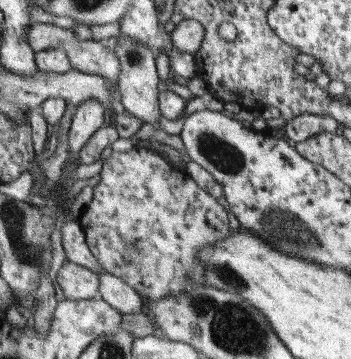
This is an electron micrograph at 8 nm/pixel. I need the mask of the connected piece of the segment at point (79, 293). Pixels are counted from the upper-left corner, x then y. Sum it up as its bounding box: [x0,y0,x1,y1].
[56,262,100,300]

